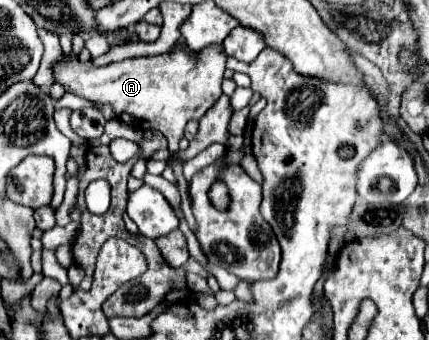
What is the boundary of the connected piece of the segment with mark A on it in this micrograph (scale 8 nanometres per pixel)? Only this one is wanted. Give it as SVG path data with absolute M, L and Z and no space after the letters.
M207 47L205 51L199 51L197 59L187 57L187 53L183 53L183 51L175 51L171 55L133 57L133 59L125 59L125 61L111 63L105 67L93 67L89 61L81 63L77 59L77 55L65 55L63 61L55 65L55 81L63 83L67 91L71 91L79 97L91 99L91 101L111 105L115 115L131 127L161 131L167 137L168 149L171 153L175 153L179 149L177 143L183 137L183 129L185 129L187 121L199 119L201 115L205 115L205 111L209 107L213 107L213 103L221 97L223 73L225 73L225 55L221 53L221 47Z

